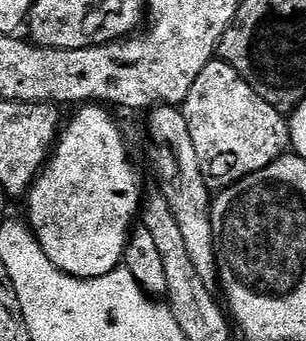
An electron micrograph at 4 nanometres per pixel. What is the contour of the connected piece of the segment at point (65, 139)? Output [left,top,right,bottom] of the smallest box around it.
[27,105,143,279]

